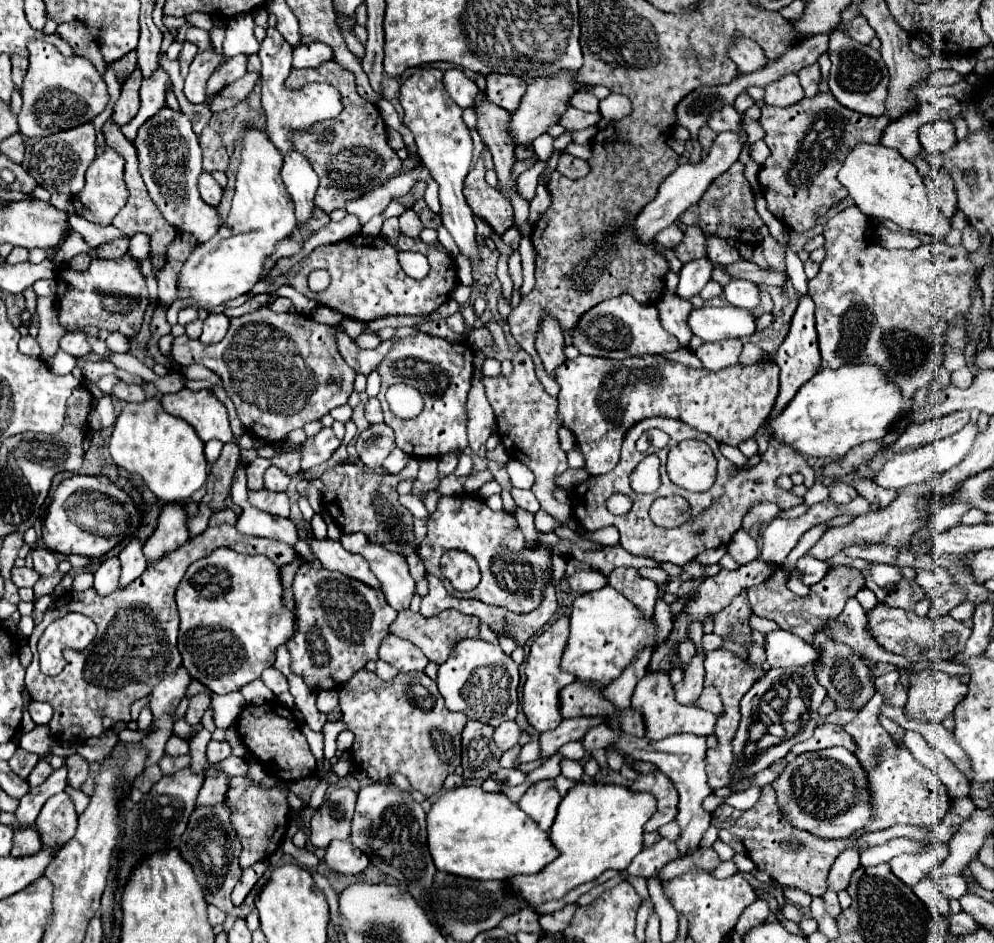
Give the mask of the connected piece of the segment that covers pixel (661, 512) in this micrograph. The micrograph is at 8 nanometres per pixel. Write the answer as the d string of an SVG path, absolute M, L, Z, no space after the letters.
M662 497L650 507L650 517L660 527L680 527L690 519L690 503L684 497Z

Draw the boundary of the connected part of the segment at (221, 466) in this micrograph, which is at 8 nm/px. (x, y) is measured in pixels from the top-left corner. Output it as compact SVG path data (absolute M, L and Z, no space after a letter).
M226 443L220 453L220 459L210 469L216 475L216 489L212 501L214 511L224 509L224 499L231 489L232 472L235 472L238 461L240 461L240 447L236 443Z

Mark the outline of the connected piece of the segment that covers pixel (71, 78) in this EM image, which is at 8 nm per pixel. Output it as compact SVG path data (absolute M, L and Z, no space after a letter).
M32 39L28 41L30 51L30 67L22 85L22 113L18 115L20 133L26 137L48 137L64 129L72 129L76 125L84 125L98 117L108 101L108 87L100 73L86 57L64 57L58 53L58 47L44 41Z

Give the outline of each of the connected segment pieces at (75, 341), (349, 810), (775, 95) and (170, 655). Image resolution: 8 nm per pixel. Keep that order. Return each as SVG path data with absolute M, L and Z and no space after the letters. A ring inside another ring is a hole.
M66 333L60 339L60 349L72 357L84 357L90 351L90 345L86 343L84 333Z
M350 787L332 789L310 821L310 843L326 849L334 839L348 839L354 805L356 793Z
M790 75L790 77L782 77L782 81L776 81L774 85L766 87L766 105L774 105L774 107L790 107L794 103L798 103L800 99L804 99L804 91L798 83L798 75Z
M218 525L208 527L204 533L190 537L178 549L166 553L158 561L152 561L138 579L106 597L94 593L94 589L88 589L82 593L64 593L52 603L42 623L36 625L34 633L28 637L34 659L26 669L26 685L34 701L46 701L52 705L54 717L50 721L50 729L56 741L82 743L90 737L106 733L116 721L130 721L130 705L142 697L148 697L158 681L182 667L182 657L176 647L178 611L174 605L174 593L186 569L218 547L230 547L244 555L260 553L272 559L276 565L286 565L298 557L298 553L282 541L244 535L234 525ZM70 611L78 611L94 619L98 627L94 649L80 651L80 661L68 663L68 667L64 667L64 671L56 677L46 677L38 667L36 643L54 619Z

